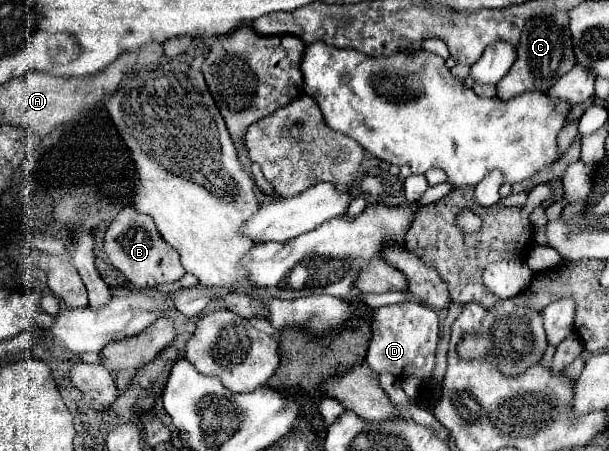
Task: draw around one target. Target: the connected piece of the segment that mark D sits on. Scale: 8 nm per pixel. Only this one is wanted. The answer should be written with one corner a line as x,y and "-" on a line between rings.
420,302
382,306
374,312
372,340
368,346
366,362
374,372
390,372
396,378
402,378
406,374
428,378
434,368
436,346
438,346
438,316
432,308

